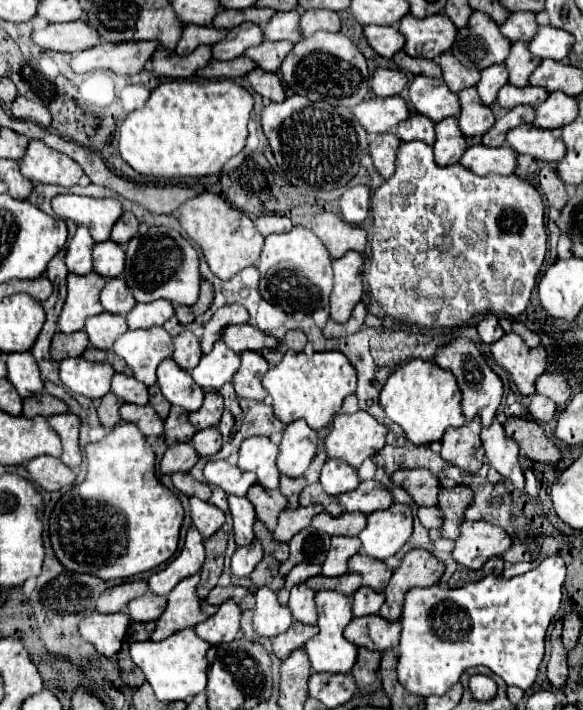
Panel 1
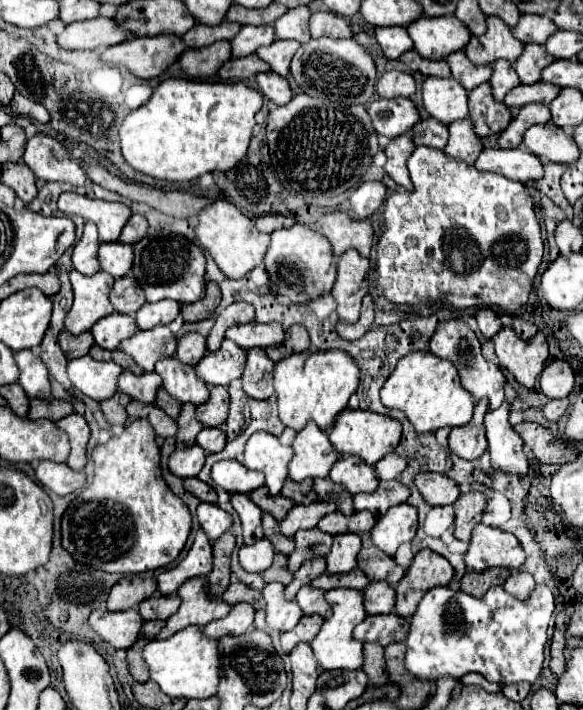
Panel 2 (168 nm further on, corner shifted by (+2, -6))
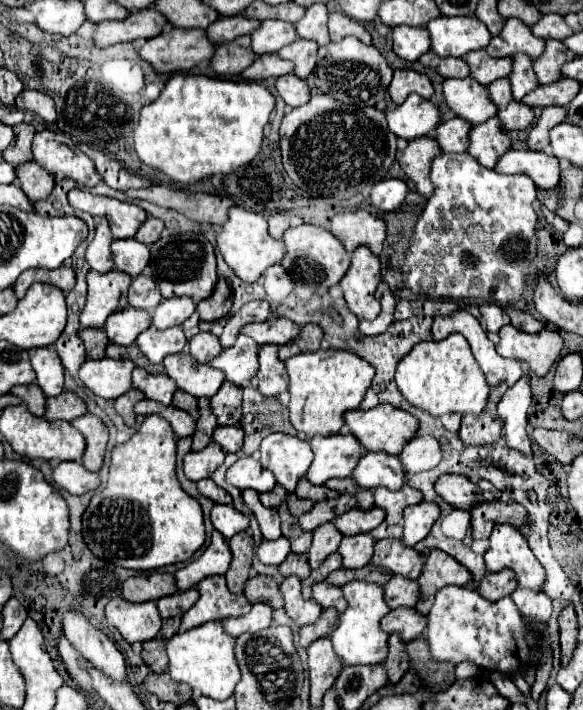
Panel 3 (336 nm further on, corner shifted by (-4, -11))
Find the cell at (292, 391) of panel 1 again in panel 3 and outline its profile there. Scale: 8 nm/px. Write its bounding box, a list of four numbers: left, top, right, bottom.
[285,350,375,440]

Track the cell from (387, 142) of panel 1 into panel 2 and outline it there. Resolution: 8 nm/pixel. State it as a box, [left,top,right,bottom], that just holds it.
[383,135,415,189]

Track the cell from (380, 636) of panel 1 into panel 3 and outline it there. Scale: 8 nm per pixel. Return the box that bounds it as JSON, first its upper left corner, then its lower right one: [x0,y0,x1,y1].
[381,608,427,642]

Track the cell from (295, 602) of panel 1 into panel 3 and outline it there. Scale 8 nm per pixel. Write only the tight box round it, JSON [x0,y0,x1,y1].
[313,582,347,614]

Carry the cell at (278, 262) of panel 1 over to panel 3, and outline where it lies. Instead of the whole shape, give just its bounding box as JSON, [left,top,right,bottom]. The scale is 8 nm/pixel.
[281,224,351,290]

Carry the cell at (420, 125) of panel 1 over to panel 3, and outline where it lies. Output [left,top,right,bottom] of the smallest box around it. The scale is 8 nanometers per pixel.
[435,118,471,152]

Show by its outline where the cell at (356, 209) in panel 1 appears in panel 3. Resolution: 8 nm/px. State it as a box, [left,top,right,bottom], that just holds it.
[371,178,407,212]

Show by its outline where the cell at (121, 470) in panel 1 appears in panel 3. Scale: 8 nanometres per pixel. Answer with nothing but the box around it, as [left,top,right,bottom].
[83,416,205,570]

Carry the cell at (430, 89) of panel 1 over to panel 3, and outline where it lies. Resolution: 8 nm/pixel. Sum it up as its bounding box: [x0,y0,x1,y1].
[443,76,497,126]

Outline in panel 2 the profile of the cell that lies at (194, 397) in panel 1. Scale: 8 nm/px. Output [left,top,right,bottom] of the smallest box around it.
[155,357,209,407]

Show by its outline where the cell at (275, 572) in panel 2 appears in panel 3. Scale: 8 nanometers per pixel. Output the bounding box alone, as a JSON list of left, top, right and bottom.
[279,552,311,580]

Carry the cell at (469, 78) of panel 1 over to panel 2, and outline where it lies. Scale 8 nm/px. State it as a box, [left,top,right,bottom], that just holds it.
[445,51,493,91]

